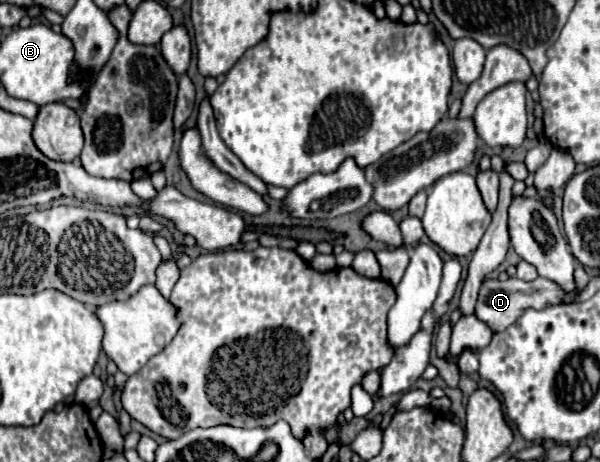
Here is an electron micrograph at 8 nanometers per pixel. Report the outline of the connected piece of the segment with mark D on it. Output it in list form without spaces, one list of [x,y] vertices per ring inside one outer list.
[[[508,277],[506,281],[500,279],[486,279],[480,295],[478,295],[478,303],[476,303],[476,317],[482,319],[492,331],[504,331],[508,329],[508,325],[512,325],[520,313],[524,313],[524,309],[534,307],[534,309],[546,309],[548,305],[562,305],[562,303],[574,303],[580,297],[580,293],[564,293],[564,289],[560,289],[560,285],[556,285],[554,281],[548,281],[544,277],[536,277],[534,281],[522,281],[518,277]]]

